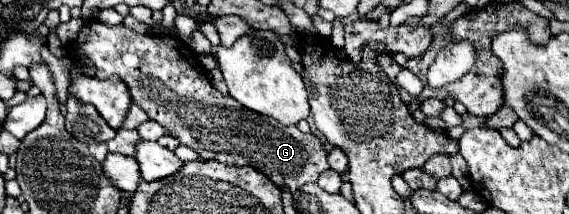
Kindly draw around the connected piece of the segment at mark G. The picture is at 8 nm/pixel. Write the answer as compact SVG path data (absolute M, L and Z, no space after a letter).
M91 20L84 24L77 38L68 46L68 53L74 59L76 52L77 57L85 55L94 63L97 68L95 76L99 80L107 80L113 74L121 76L121 80L125 80L125 84L129 86L133 102L139 104L149 114L149 118L153 118L161 126L165 126L169 130L169 134L175 136L181 144L195 150L201 156L201 160L217 160L217 162L233 164L233 166L253 166L253 168L261 170L263 174L267 174L277 186L287 184L287 188L291 192L307 182L317 182L319 174L329 168L327 152L317 136L301 134L297 126L285 128L277 120L251 112L245 106L241 106L237 100L233 100L231 96L223 96L221 92L217 92L213 88L207 72L203 72L201 66L195 64L197 58L195 58L193 50L187 44L175 40L175 36L137 34L137 32L125 28L123 24L105 26L101 22Z

